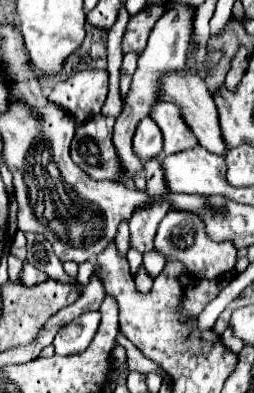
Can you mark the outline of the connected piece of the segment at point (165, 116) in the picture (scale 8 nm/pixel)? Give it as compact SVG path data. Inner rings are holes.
M158 102L150 108L150 118L160 126L164 138L164 154L182 152L198 144L190 128L184 124L180 110L170 102Z

